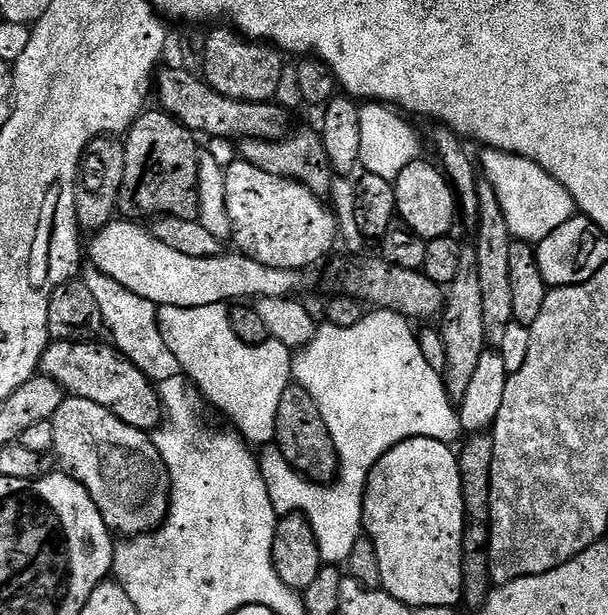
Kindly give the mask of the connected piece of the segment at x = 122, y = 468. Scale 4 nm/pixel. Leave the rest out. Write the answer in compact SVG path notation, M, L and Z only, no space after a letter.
M71 396L65 397L62 408L58 408L51 422L54 424L54 458L59 469L81 482L86 492L90 492L109 530L120 536L135 536L147 534L164 523L168 516L168 504L172 501L172 482L168 479L168 469L160 455L160 446L152 443L151 433L130 428L130 424L118 420L118 416L102 408L102 404L94 404L94 400Z

